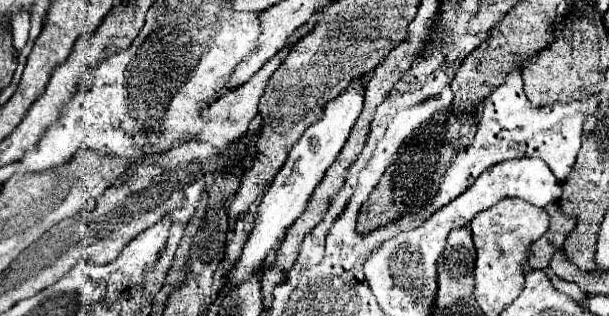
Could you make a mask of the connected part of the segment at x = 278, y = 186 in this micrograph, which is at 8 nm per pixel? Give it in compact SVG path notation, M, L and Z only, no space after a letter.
M354 78L350 82L350 86L340 96L336 96L334 100L330 100L324 106L322 118L318 122L314 122L312 126L308 126L306 132L300 136L300 140L292 146L284 166L280 168L270 190L264 194L262 202L256 208L254 230L252 230L248 242L244 244L244 250L242 250L238 264L230 272L228 286L236 286L236 284L244 282L258 266L262 266L266 262L270 252L278 250L282 238L286 236L286 230L304 212L304 208L310 200L310 194L314 192L318 182L324 178L324 172L328 170L328 166L340 154L356 118L362 112L362 104L364 104L364 84L362 84L362 78Z

